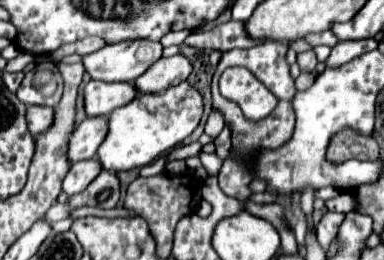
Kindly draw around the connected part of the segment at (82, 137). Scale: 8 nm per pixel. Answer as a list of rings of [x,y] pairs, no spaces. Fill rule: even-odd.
[[[86,118],[80,126],[76,126],[76,130],[70,136],[70,144],[68,144],[68,152],[66,158],[74,164],[80,160],[90,160],[96,156],[98,146],[102,144],[102,140],[106,138],[108,132],[108,124],[104,118]]]

